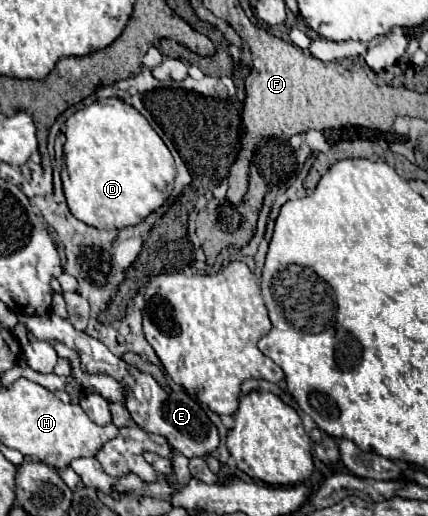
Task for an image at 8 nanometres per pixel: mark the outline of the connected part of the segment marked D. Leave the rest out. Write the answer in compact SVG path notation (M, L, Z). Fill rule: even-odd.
M112 97L97 100L96 103L70 115L66 121L64 157L68 181L62 181L62 187L68 207L76 219L96 229L124 229L130 225L138 225L152 211L156 211L172 193L176 167L170 149L150 127L150 123L122 99Z

